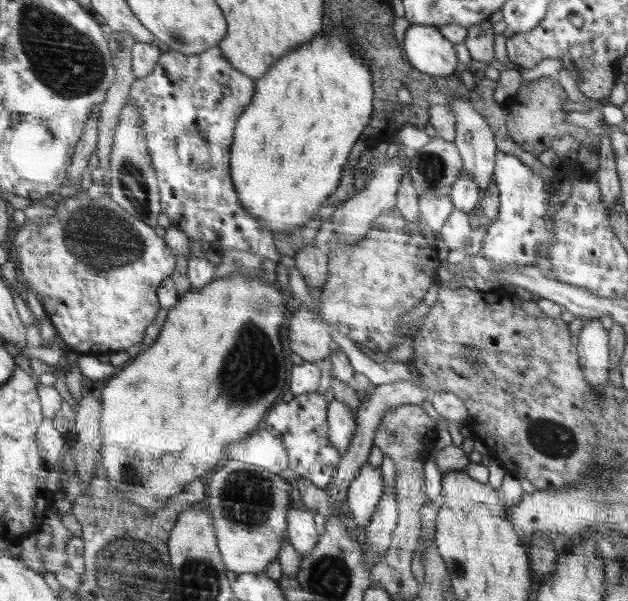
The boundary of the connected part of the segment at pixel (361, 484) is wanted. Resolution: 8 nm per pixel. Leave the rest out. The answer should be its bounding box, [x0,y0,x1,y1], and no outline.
[344,463,385,527]

